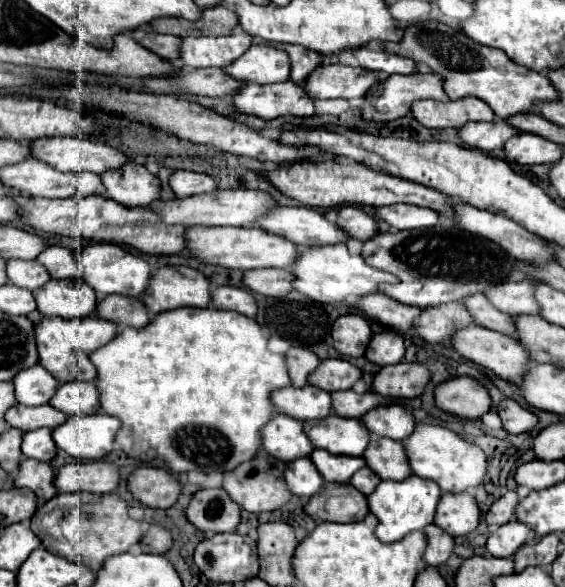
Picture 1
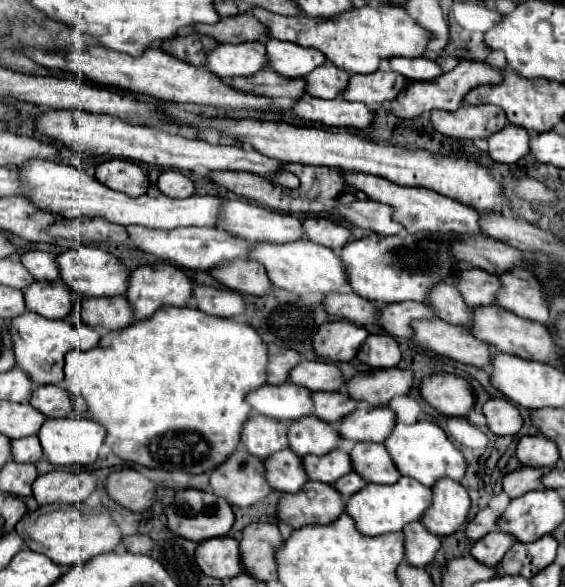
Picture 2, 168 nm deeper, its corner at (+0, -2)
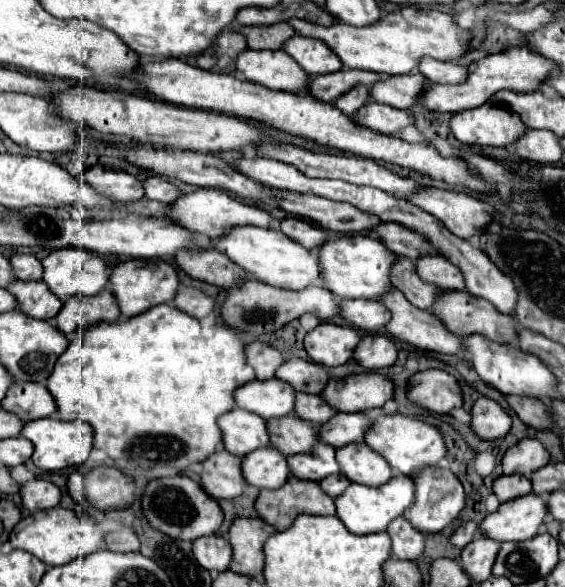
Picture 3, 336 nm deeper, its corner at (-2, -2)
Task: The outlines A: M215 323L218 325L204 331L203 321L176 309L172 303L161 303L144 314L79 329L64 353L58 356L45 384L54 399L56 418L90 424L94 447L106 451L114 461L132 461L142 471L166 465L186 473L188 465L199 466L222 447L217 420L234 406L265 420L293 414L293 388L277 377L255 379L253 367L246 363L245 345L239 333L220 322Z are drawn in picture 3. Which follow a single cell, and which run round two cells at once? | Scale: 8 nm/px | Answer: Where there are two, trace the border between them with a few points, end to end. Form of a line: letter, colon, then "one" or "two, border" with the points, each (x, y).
A: two, border (254, 379), (244, 382), (233, 393), (235, 405)

